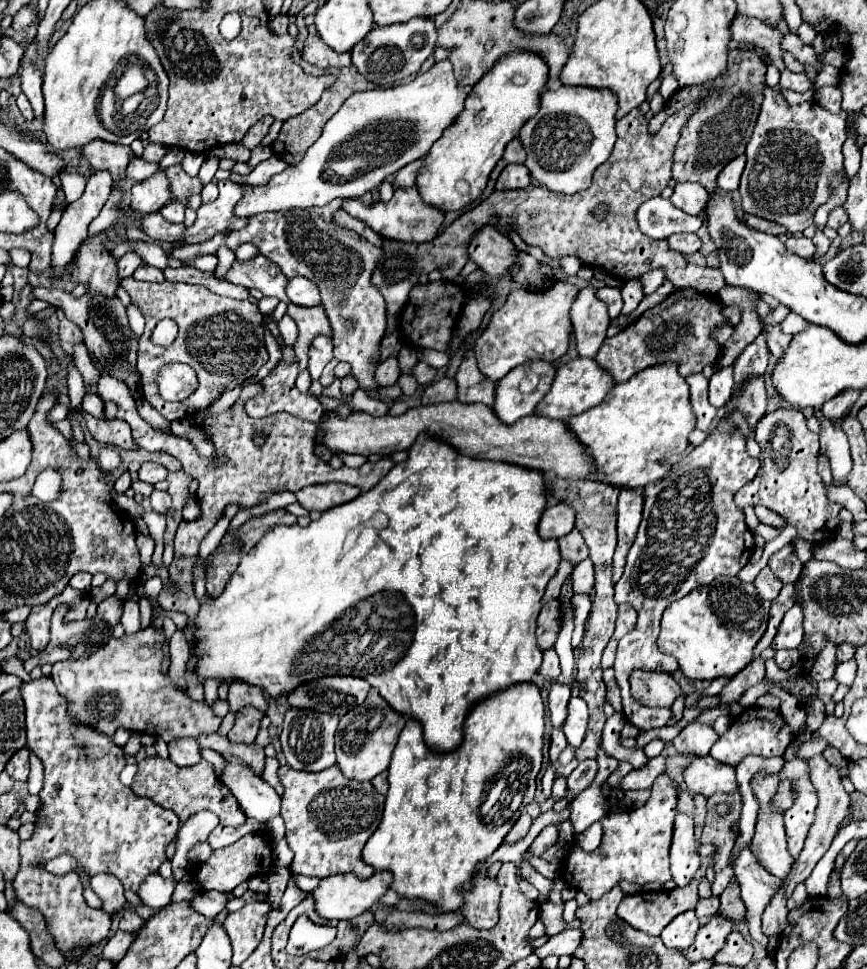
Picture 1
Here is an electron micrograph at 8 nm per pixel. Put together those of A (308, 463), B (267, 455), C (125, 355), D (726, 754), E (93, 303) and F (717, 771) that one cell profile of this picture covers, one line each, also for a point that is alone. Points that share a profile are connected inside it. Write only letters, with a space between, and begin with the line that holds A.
A B
C E
D
F

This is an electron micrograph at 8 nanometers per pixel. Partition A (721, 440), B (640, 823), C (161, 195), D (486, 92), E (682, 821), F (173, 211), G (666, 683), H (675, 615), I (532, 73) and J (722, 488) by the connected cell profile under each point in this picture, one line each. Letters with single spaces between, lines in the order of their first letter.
A J
B
C
D I
E
F
G
H

